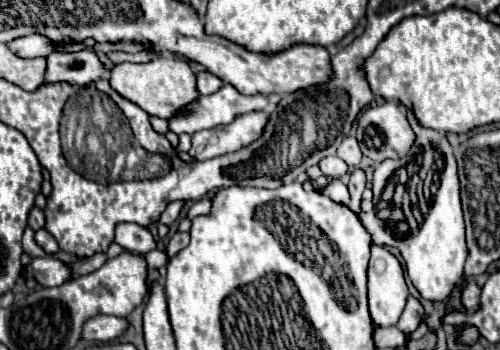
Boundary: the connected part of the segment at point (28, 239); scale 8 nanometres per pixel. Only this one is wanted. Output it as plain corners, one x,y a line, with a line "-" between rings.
26,228
26,230
24,230
24,234
22,234
22,248
24,248
28,254
38,252
38,256
46,256
46,254
42,252
42,248
38,248
38,246
34,244
34,230
32,230
32,228

